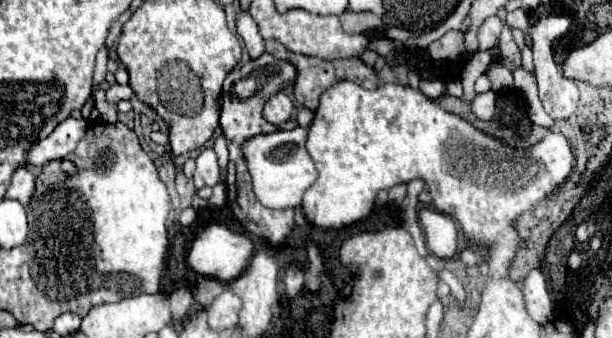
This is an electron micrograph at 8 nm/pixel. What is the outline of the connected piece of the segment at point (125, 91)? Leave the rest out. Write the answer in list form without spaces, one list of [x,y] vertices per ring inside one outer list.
[[[113,85],[109,91],[107,91],[107,101],[109,103],[119,103],[121,99],[131,99],[133,91],[129,85]]]

